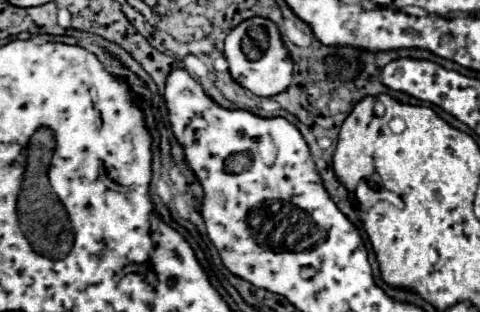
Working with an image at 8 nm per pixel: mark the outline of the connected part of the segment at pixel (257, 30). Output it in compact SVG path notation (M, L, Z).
M254 17L254 19L246 19L242 21L238 27L234 27L226 41L224 41L224 57L230 65L230 75L236 83L240 83L242 87L246 87L248 91L252 91L258 97L274 97L282 91L288 89L290 81L292 81L292 59L280 39L280 31L278 27L270 21L270 19L262 19L262 17Z

